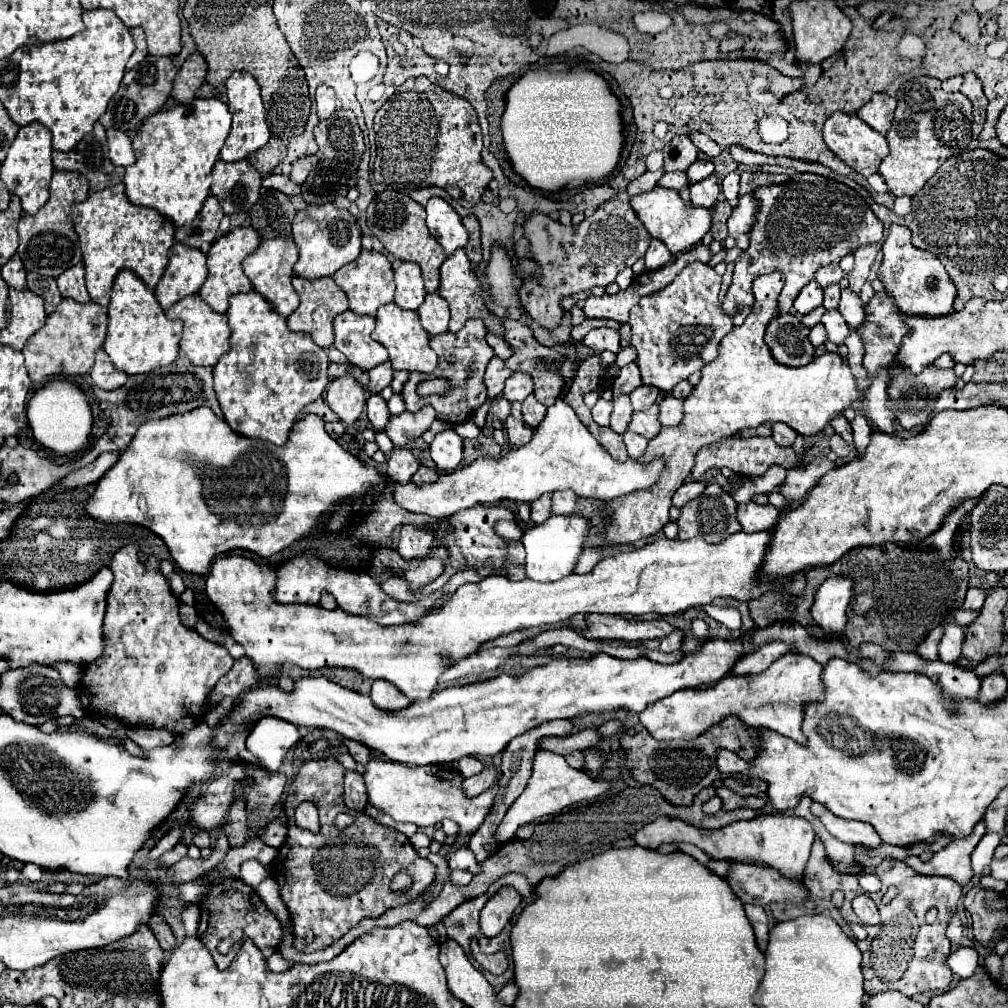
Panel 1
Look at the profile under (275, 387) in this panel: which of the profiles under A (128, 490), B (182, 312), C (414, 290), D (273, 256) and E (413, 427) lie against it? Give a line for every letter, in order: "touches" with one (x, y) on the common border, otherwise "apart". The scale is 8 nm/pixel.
A: touches (259, 438)
B: touches (229, 339)
C: apart
D: touches (270, 304)
E: apart

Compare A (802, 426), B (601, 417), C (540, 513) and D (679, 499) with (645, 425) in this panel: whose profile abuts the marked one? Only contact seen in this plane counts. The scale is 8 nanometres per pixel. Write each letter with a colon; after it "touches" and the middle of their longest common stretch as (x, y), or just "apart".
A: touches (656, 434)
B: apart
C: apart
D: apart

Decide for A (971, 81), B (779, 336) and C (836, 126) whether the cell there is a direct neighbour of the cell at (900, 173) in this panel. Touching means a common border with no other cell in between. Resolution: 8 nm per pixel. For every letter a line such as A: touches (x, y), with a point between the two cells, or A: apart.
A: touches (971, 103)
B: apart
C: touches (886, 155)

